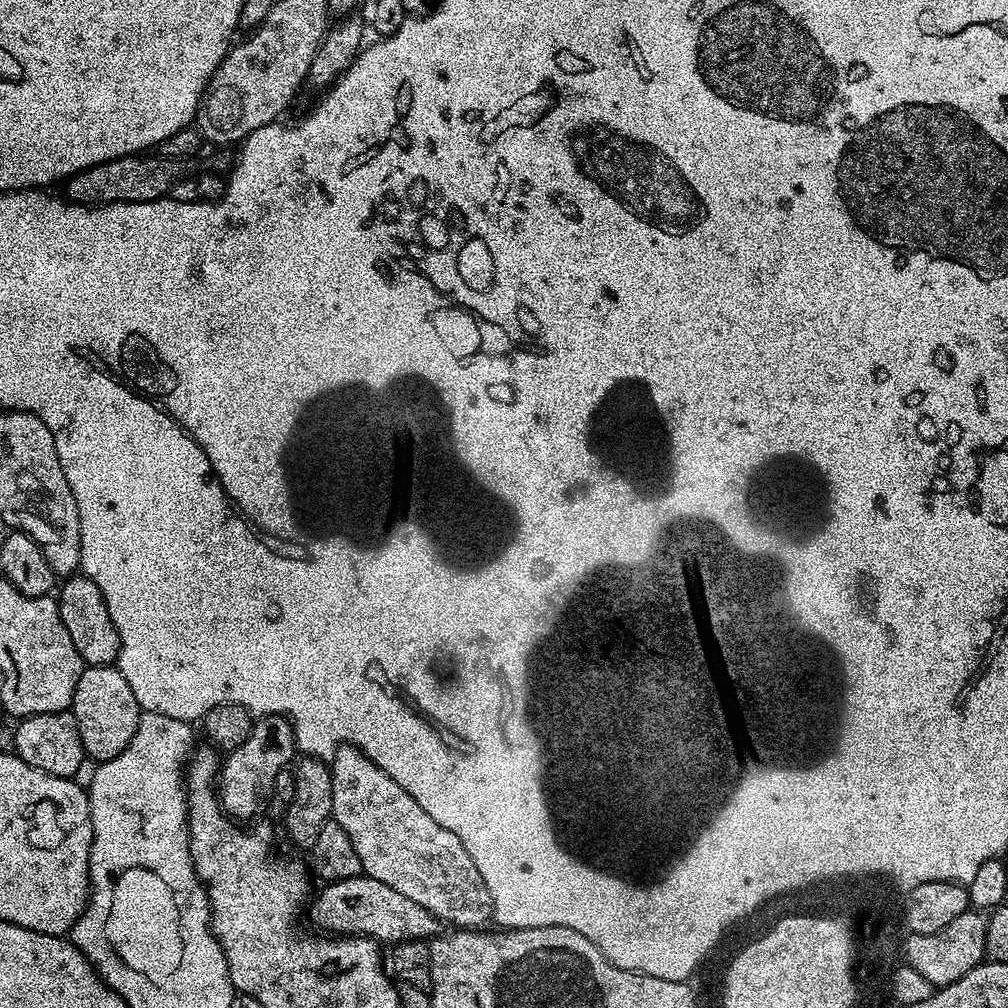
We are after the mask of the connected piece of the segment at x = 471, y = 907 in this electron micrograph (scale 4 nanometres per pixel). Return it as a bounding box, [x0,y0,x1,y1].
[330,746,492,930]

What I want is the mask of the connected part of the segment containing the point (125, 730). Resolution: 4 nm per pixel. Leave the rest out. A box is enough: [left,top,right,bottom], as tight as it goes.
[70,666,142,762]

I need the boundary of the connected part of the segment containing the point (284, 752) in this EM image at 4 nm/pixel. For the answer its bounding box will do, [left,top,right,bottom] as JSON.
[218,716,297,822]

